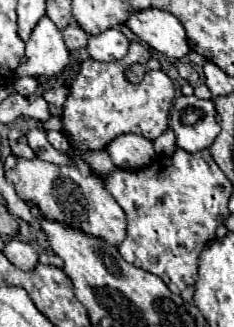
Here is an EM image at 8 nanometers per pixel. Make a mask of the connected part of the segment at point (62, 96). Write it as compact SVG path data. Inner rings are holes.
M56 87L56 89L44 91L44 97L50 103L50 113L54 117L60 117L62 115L62 105L66 101L66 95L68 95L68 89L66 87Z

